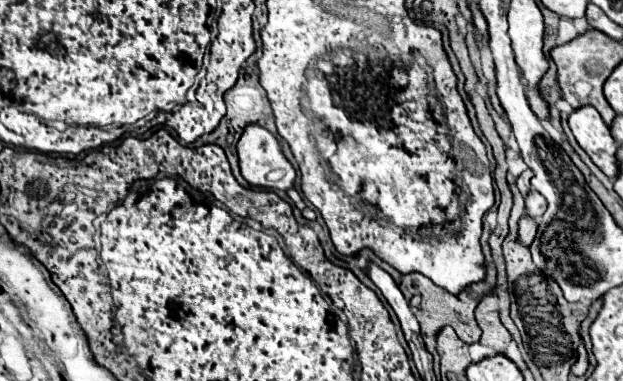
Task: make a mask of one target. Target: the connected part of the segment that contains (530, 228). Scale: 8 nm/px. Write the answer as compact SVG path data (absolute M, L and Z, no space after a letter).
M522 216L520 226L518 226L518 242L522 246L530 246L534 236L536 236L536 222L532 218L528 218L528 216Z

